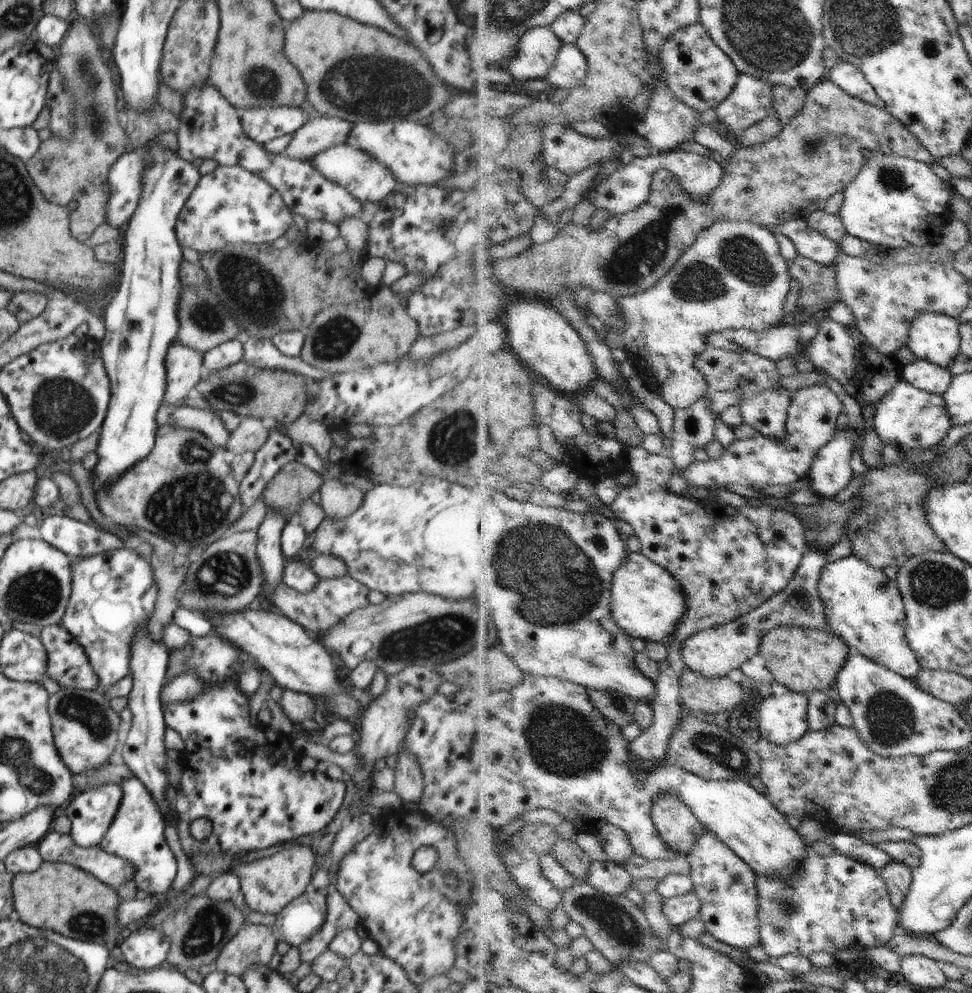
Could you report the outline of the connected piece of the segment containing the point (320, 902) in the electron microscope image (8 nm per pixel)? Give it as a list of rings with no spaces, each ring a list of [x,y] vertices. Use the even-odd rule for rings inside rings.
[[[309,886],[302,894],[287,904],[276,916],[275,927],[281,940],[298,948],[318,932],[328,914],[328,896]]]

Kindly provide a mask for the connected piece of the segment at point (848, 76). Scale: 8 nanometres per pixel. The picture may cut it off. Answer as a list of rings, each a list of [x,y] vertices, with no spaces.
[[[842,61],[829,71],[828,77],[847,89],[853,97],[860,97],[860,100],[868,101],[870,104],[883,105],[883,98],[878,90],[872,86],[863,69],[855,64]]]

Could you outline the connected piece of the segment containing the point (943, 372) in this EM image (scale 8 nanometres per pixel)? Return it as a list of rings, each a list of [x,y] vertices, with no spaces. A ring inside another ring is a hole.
[[[920,358],[905,367],[904,378],[918,388],[938,395],[943,395],[954,382],[950,369],[942,368],[940,365]]]

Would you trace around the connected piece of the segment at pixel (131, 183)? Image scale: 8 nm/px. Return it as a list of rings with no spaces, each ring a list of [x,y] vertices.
[[[148,146],[132,148],[124,152],[112,164],[108,176],[110,198],[106,204],[106,224],[120,228],[130,222],[138,208],[142,194],[142,176],[144,176],[144,156]]]

